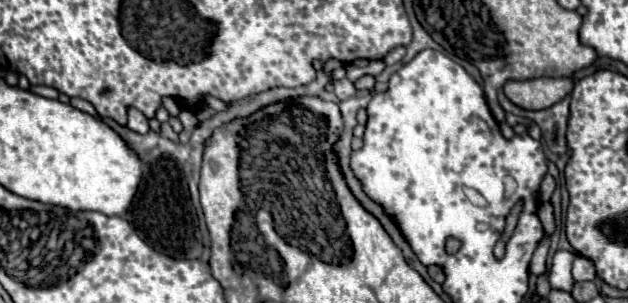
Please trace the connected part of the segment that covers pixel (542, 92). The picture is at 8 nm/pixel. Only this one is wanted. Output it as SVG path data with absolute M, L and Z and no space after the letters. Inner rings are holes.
M532 78L526 82L506 82L504 94L520 108L542 110L568 96L572 88L572 78Z

